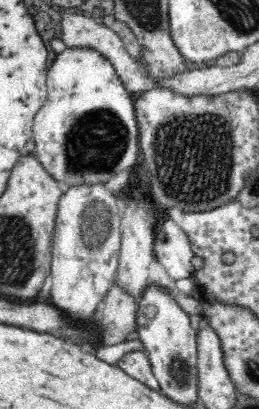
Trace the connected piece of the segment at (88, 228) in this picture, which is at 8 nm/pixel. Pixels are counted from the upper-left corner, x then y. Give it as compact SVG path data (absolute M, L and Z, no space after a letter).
M105 182L69 186L59 200L52 242L52 285L48 300L76 322L92 321L102 298L117 280L122 205Z

